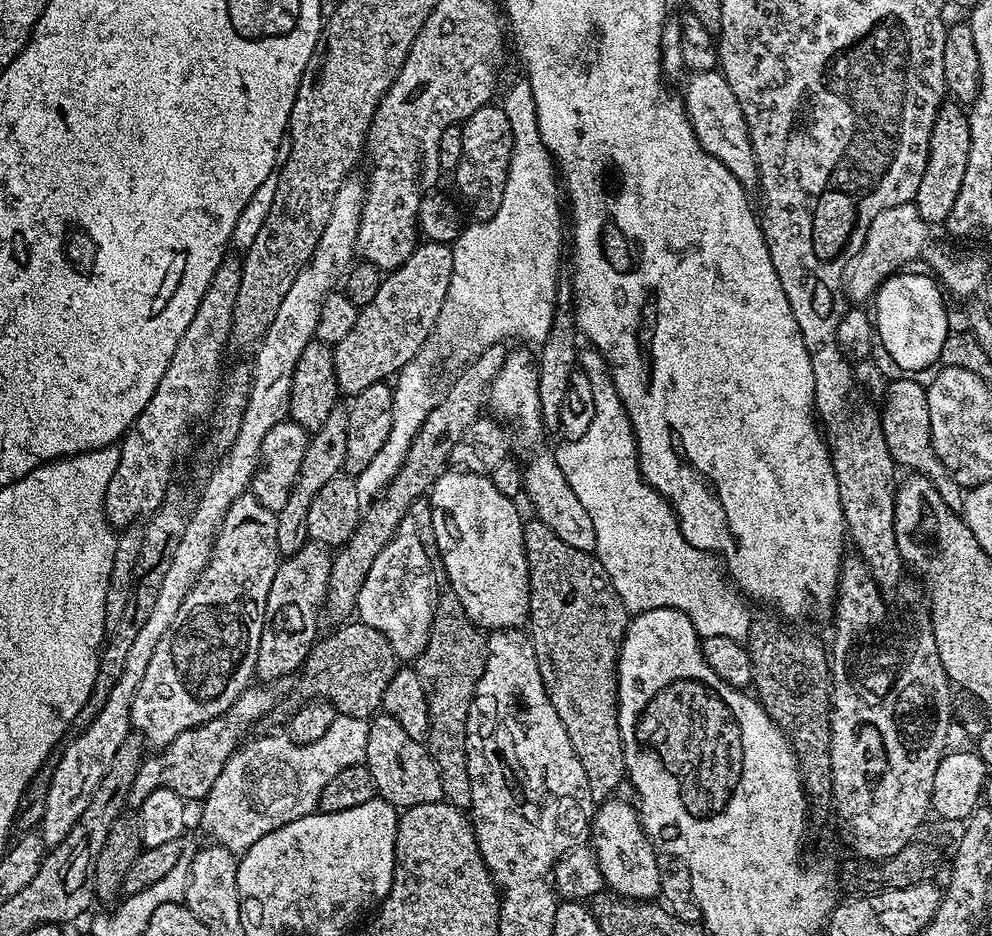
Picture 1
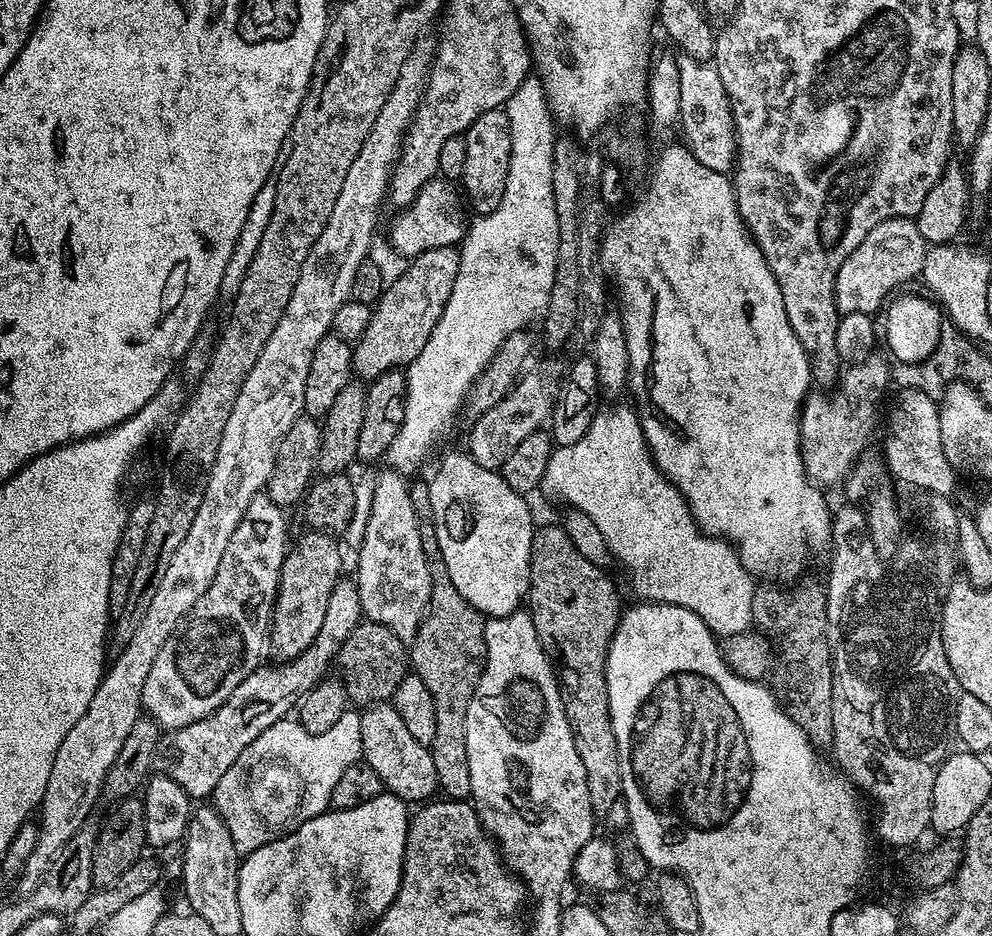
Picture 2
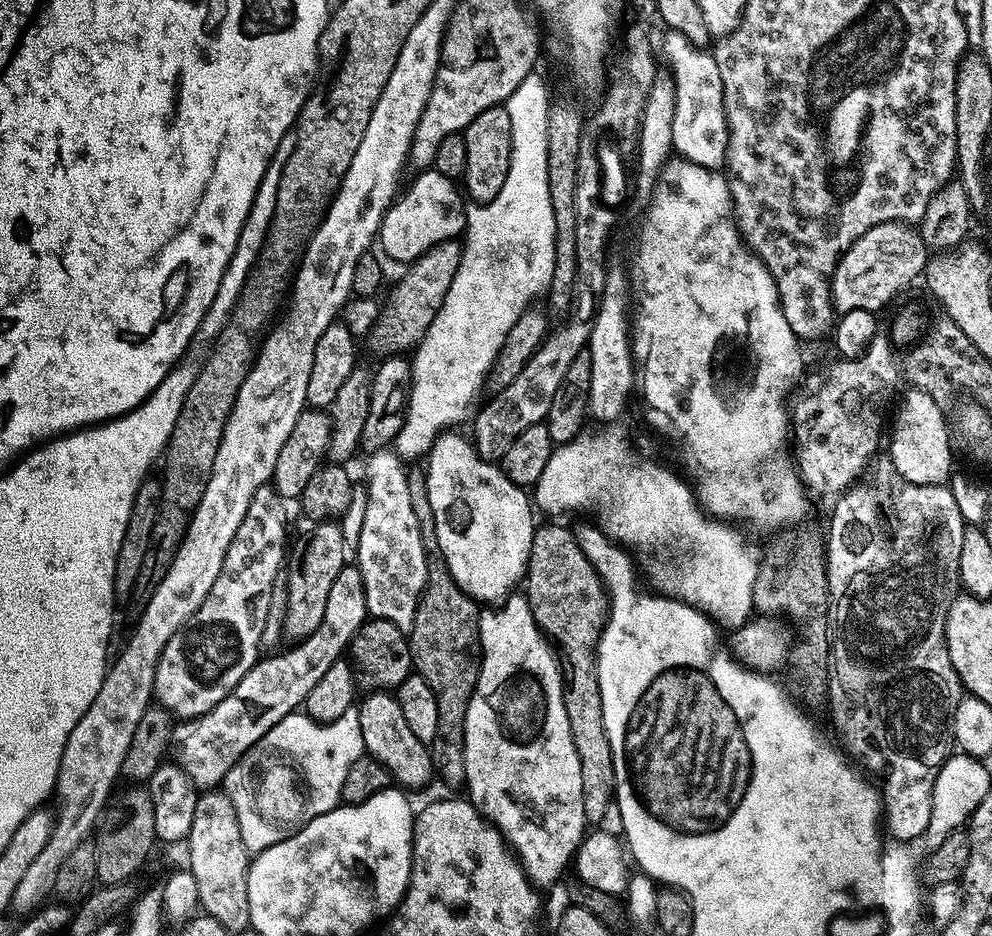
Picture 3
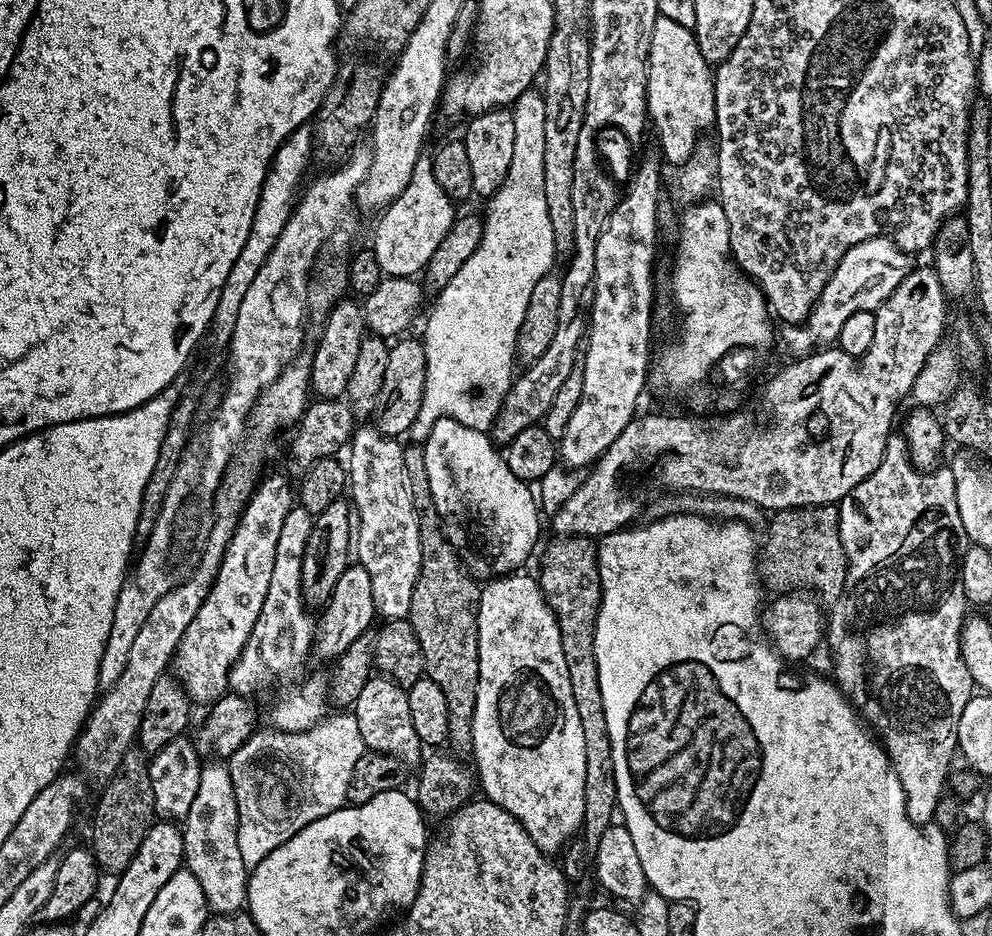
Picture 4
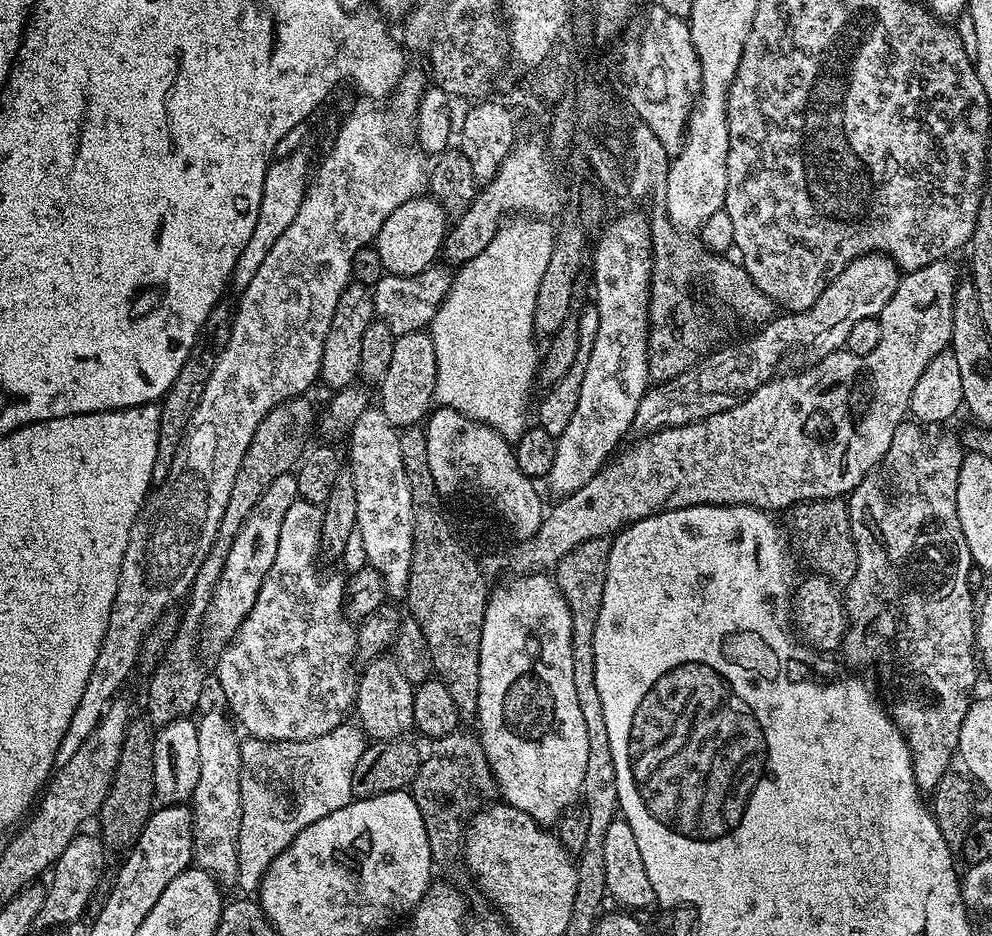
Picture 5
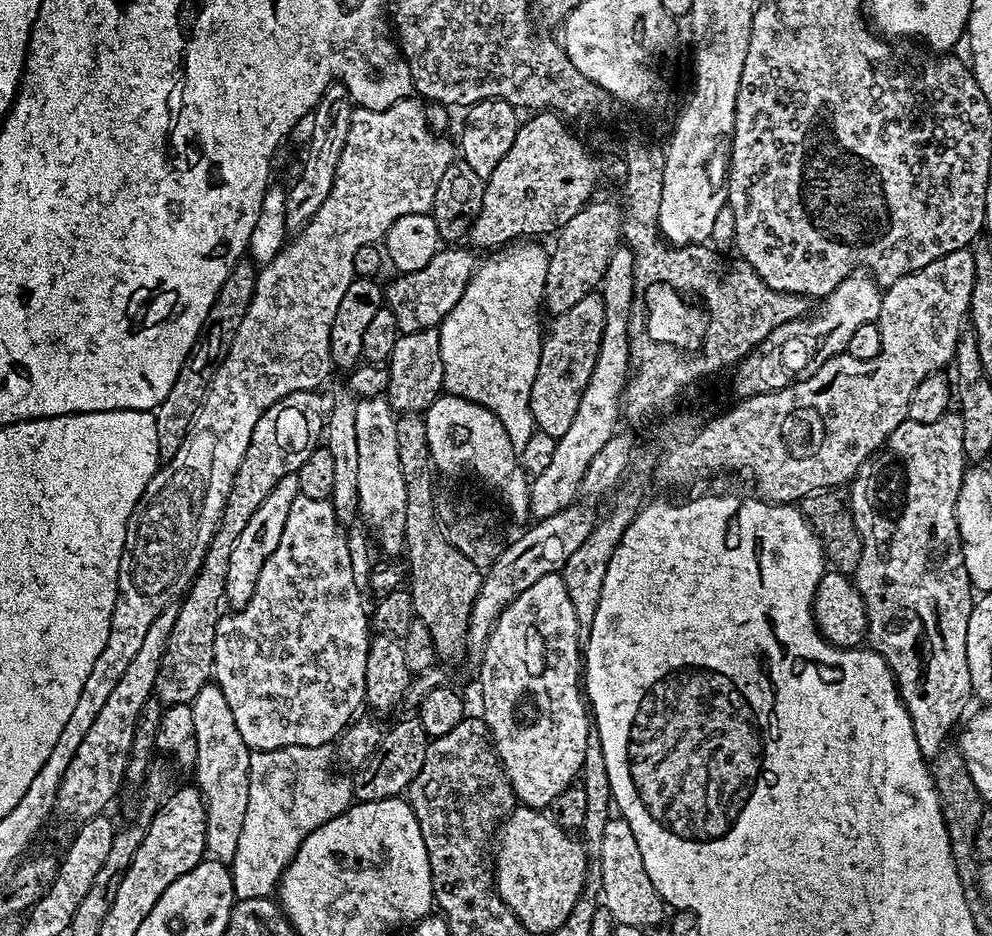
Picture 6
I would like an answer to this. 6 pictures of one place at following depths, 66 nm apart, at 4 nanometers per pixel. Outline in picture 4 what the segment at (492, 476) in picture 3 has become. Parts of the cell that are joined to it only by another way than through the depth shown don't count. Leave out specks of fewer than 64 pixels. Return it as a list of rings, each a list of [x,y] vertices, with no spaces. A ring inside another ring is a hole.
[[[442,418],[434,422],[430,434],[422,441],[426,454],[426,478],[430,478],[430,494],[440,515],[444,533],[452,547],[463,550],[469,544],[480,551],[480,556],[493,568],[493,573],[508,574],[532,552],[536,539],[540,536],[540,516],[542,509],[538,496],[530,489],[529,481],[514,478],[504,461],[504,453],[494,443],[488,432],[479,432],[470,426],[462,426],[454,418]]]

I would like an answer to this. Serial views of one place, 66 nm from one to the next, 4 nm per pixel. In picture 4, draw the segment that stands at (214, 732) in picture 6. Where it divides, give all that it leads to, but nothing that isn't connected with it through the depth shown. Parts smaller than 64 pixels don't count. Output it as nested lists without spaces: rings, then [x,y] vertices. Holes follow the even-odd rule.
[[[216,762],[220,764],[208,764],[205,763],[201,770],[201,781],[198,782],[198,792],[194,797],[194,802],[191,803],[189,814],[182,821],[182,831],[184,834],[184,864],[187,871],[194,874],[194,878],[198,878],[198,882],[202,885],[202,894],[206,894],[206,902],[209,909],[213,913],[222,916],[235,916],[241,911],[248,903],[248,874],[249,868],[242,862],[242,854],[238,851],[238,826],[240,825],[240,819],[238,818],[238,802],[234,798],[234,782],[230,778],[228,773],[228,765],[224,762]]]

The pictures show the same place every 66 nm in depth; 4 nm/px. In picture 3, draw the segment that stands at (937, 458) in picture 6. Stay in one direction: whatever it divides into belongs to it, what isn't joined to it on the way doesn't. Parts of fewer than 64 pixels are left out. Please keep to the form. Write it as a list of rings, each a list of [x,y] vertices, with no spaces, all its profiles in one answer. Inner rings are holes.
[[[884,458],[880,465],[875,465],[876,473],[872,476],[869,484],[857,482],[846,492],[835,497],[832,508],[832,517],[826,524],[826,555],[828,557],[828,594],[830,597],[830,647],[828,649],[828,704],[832,707],[832,718],[836,722],[836,728],[844,738],[848,746],[847,751],[853,757],[857,756],[869,773],[877,772],[884,779],[882,783],[882,798],[886,803],[886,828],[889,833],[899,840],[912,841],[918,838],[930,825],[931,798],[934,794],[935,779],[938,778],[939,770],[948,757],[954,752],[954,739],[952,720],[955,711],[958,710],[959,702],[966,695],[964,685],[961,684],[958,674],[950,660],[946,634],[946,622],[948,612],[952,609],[958,593],[961,591],[959,576],[959,562],[961,561],[961,549],[963,532],[966,527],[962,511],[954,502],[954,494],[948,486],[938,485],[915,485],[908,482],[902,474],[896,472],[895,466],[888,458]],[[908,612],[916,612],[920,620],[908,620]],[[912,628],[916,628],[916,636],[920,636],[920,644],[916,644],[916,652],[908,648],[908,636],[912,636]]]

